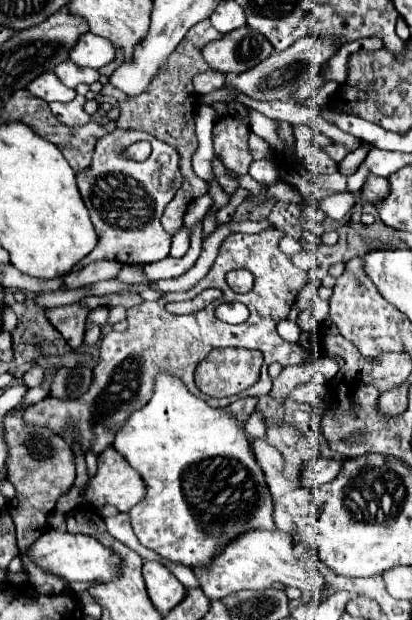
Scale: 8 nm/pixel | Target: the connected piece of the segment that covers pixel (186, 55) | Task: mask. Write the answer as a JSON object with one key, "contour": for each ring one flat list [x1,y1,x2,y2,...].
{"contour":[[209,19,193,25,187,31,187,35,183,37,183,41,177,45,177,49,171,53,171,57,167,59,167,63,163,65,159,75,151,81,147,91,143,91,137,97,129,97,127,103,121,103,121,115,119,115,117,127,147,131,153,137,165,141,171,147,175,147,175,151,179,153,179,169,181,169,181,175,183,175,183,185,177,191,177,195,171,199,171,203,165,207,165,213,163,213,163,225,167,225,169,233,177,233,181,229,187,203,193,201,195,197,201,197,201,195,207,193,207,183,203,179,199,179,195,175,195,171,191,169,191,157,197,149,195,119,193,119,193,111,197,107,197,93,193,91,191,79,197,73,203,73,203,71,209,69,207,63,201,57,201,47,209,41,219,39,219,37,221,37,221,33,217,29,213,29]]}

